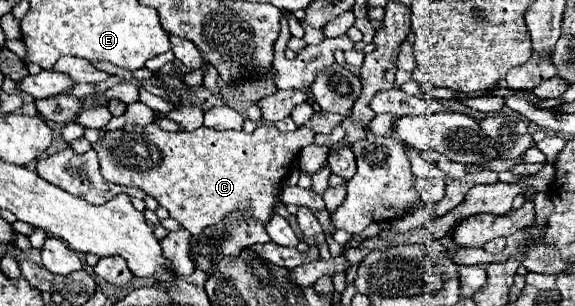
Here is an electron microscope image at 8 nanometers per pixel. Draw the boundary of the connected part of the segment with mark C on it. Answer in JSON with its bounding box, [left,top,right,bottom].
[92,123,314,235]

